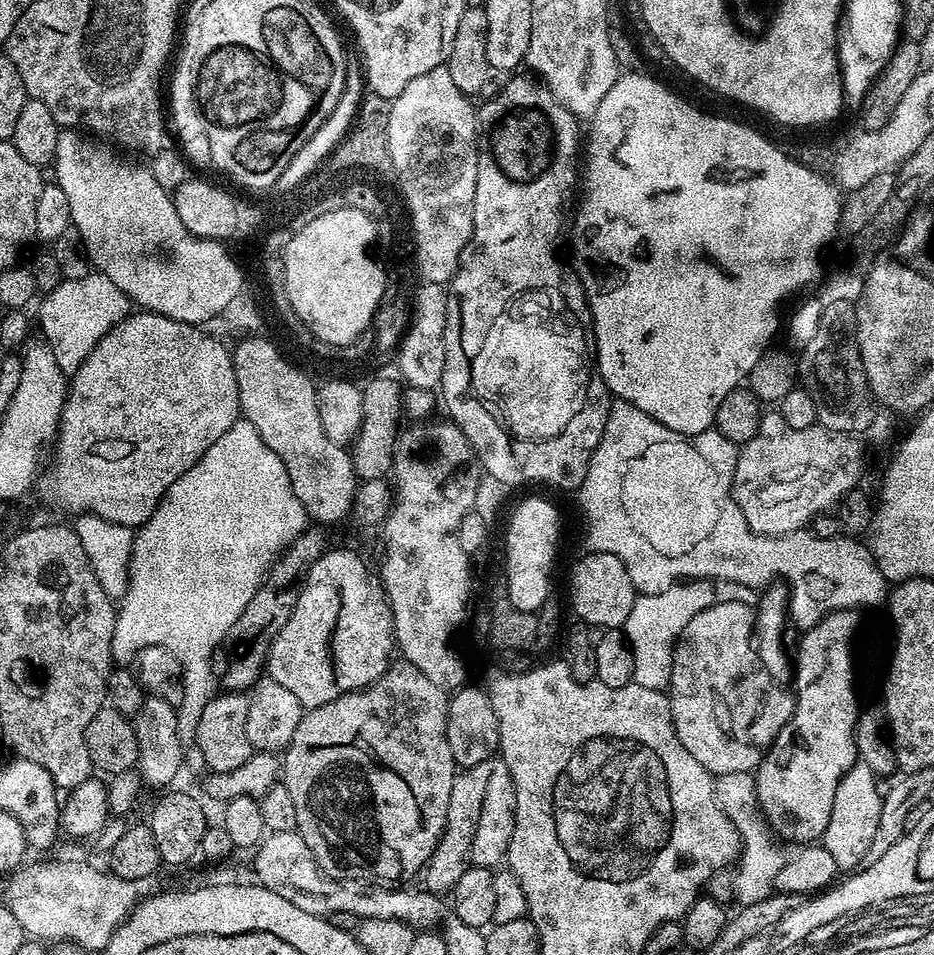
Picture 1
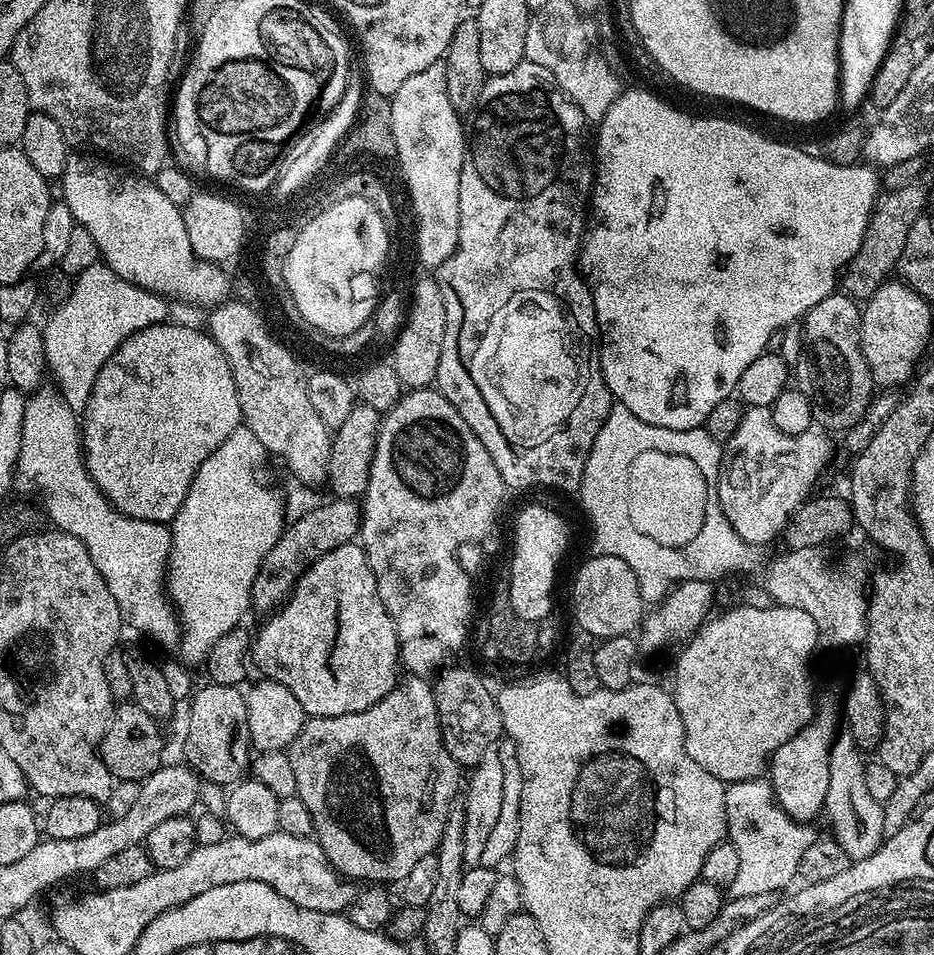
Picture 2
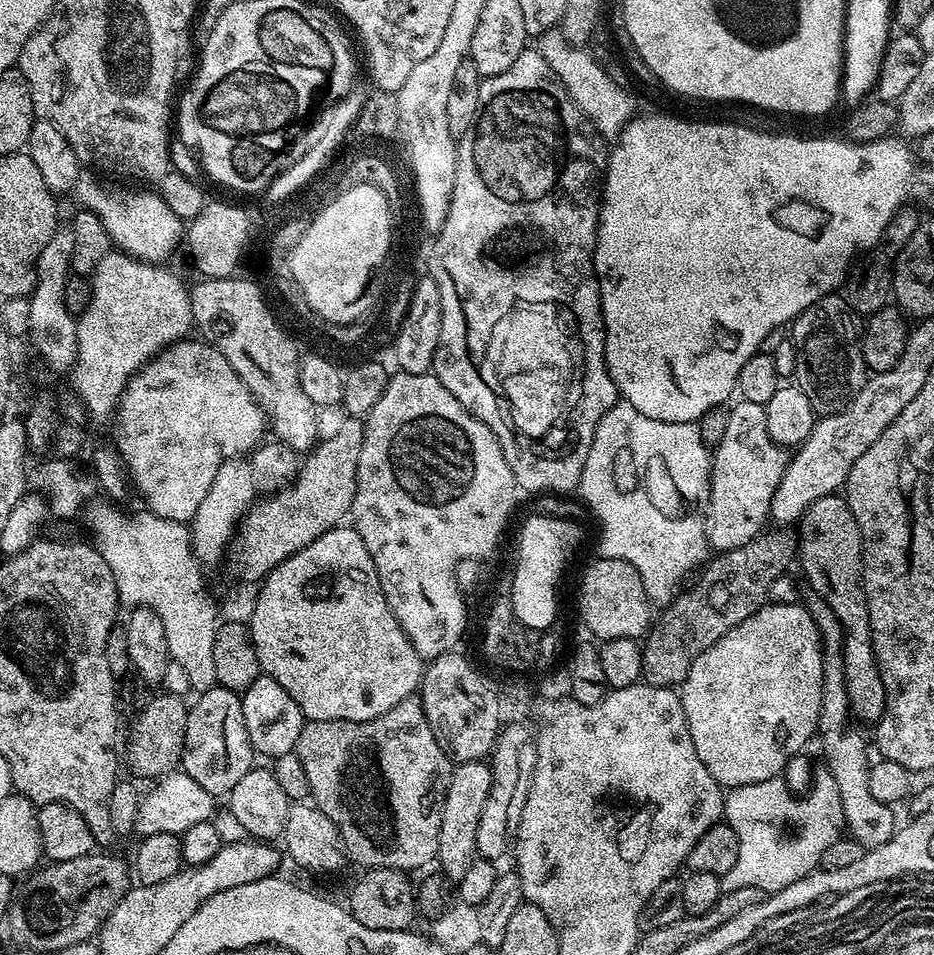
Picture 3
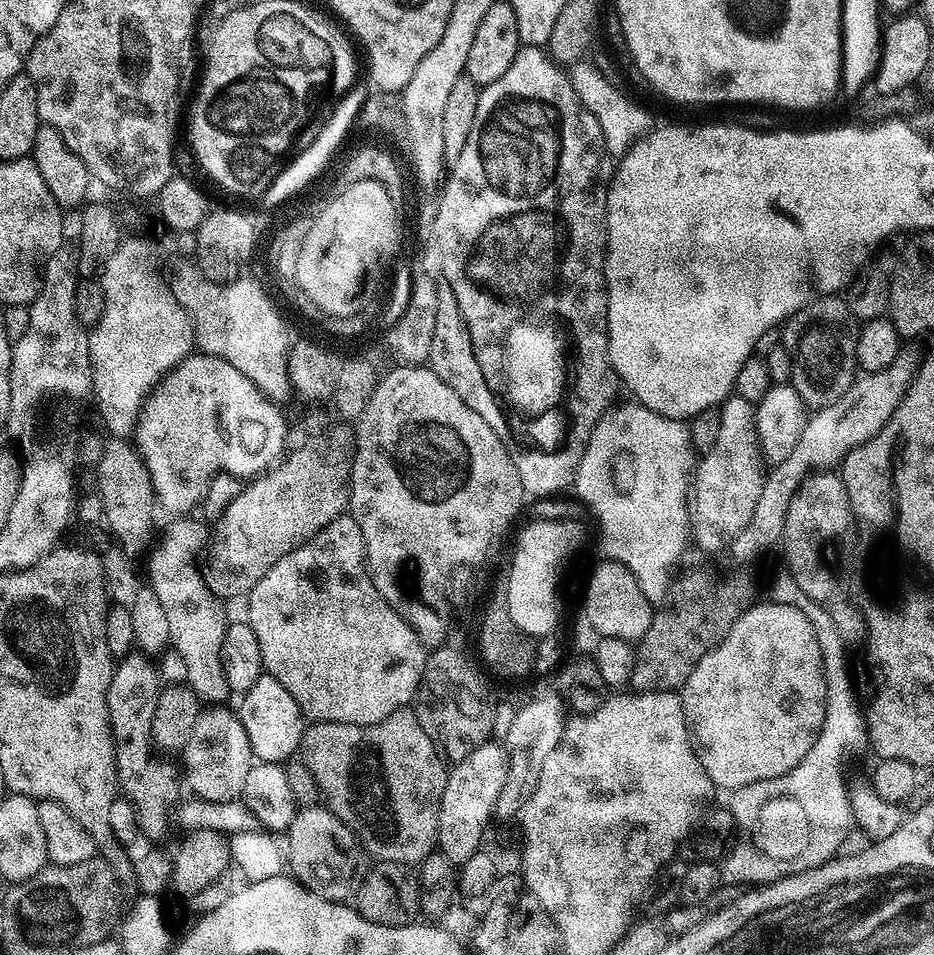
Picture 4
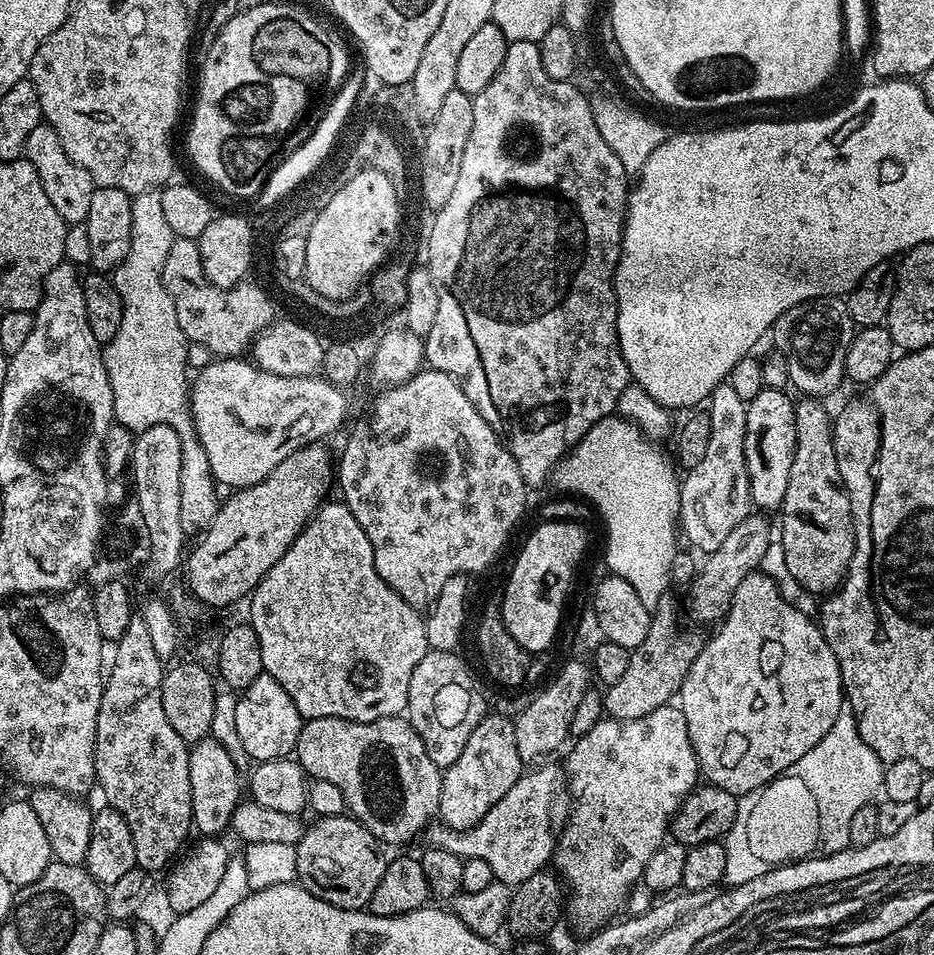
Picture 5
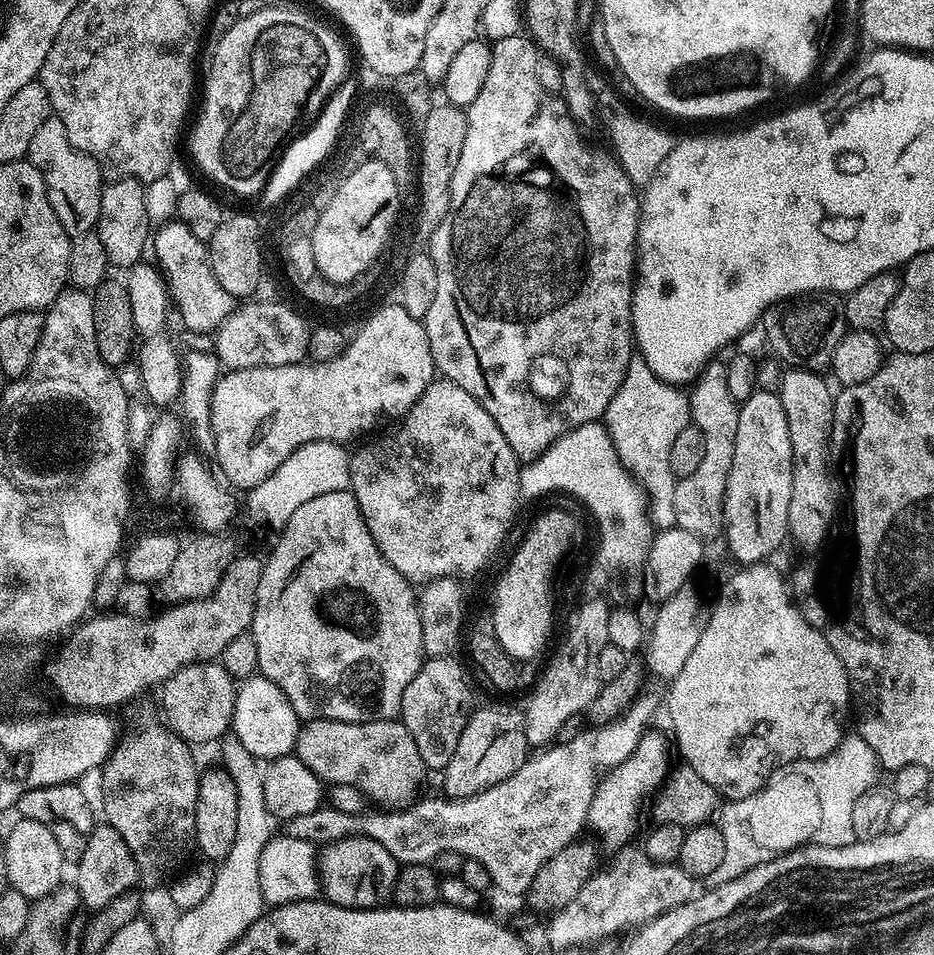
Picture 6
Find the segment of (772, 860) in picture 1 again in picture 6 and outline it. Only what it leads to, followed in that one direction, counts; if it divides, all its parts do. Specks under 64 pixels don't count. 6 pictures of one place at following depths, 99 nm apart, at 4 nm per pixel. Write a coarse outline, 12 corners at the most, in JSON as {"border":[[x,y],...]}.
{"border":[[859,734],[727,801],[705,889],[803,844],[856,840],[882,769]]}

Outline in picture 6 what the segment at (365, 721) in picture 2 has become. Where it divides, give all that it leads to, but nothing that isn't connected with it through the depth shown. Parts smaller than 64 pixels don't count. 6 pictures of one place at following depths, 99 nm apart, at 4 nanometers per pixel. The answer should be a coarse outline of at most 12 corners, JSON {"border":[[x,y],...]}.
{"border":[[399,719],[310,720],[295,756],[377,809],[416,803],[426,769]]}

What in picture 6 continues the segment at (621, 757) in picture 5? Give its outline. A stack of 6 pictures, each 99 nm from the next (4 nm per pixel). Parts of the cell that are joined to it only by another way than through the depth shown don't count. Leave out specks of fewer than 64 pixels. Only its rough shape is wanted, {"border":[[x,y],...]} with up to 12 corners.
{"border":[[645,731],[601,779],[587,827],[633,843],[640,807],[664,783],[670,740]]}

